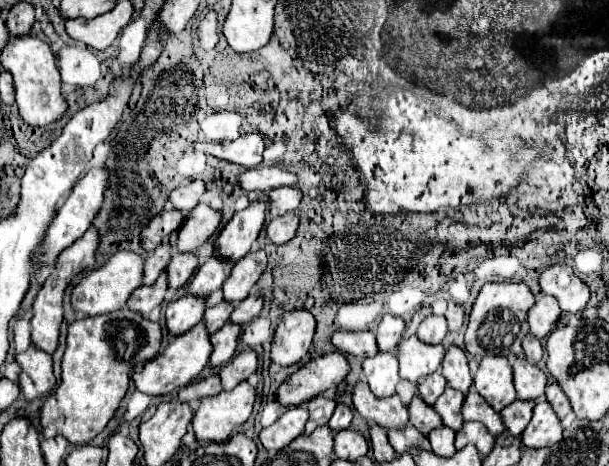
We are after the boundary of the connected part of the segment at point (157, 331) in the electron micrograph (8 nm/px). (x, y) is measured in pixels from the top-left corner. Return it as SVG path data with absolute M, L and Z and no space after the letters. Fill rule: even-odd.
M121 308L111 314L87 316L85 320L73 322L67 332L61 384L41 406L43 436L65 436L71 444L89 444L97 434L105 430L105 426L121 406L129 390L133 368L151 360L159 352L161 340L161 324L149 320L147 316L139 316L129 308ZM113 322L129 322L129 326L133 326L133 330L141 334L141 346L133 350L133 358L117 358L117 350L113 350L113 342L109 342L109 334L105 334L105 330L113 326Z

